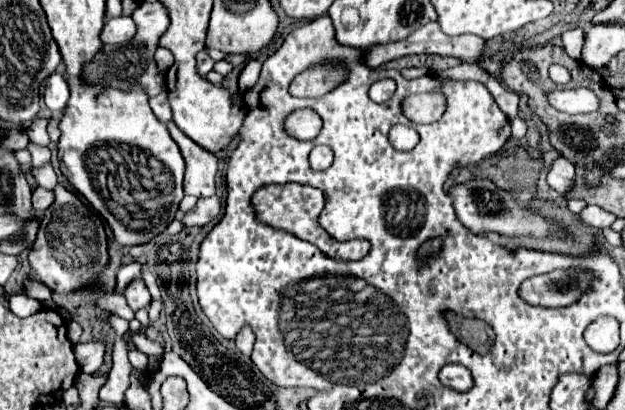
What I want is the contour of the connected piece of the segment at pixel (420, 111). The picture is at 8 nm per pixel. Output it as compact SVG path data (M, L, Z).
M440 93L411 95L404 99L402 110L414 123L432 123L444 113L444 99Z

